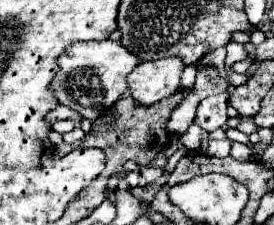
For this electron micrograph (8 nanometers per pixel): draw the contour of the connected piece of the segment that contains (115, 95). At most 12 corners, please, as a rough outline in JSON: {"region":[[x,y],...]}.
{"region":[[111,39],[71,45],[51,81],[93,121],[141,61]]}

